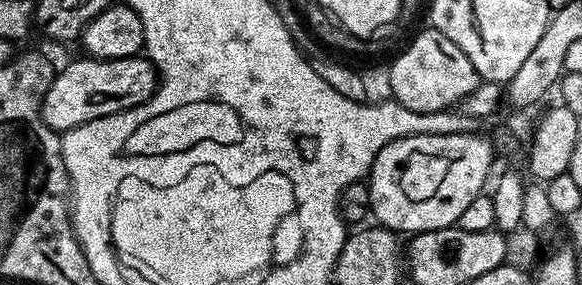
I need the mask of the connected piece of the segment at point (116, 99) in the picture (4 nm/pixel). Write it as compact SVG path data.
M81 55L53 78L47 95L41 100L41 114L47 127L63 134L88 121L103 119L141 105L153 97L159 84L159 74L153 62L144 55L123 59L99 59Z

